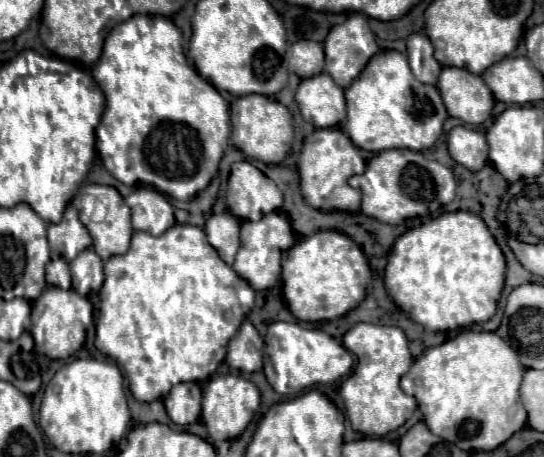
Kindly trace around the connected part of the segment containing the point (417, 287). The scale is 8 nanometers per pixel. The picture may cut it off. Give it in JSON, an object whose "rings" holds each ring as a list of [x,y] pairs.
{"rings":[[[454,211],[454,213],[442,213],[438,215],[436,219],[416,227],[416,229],[410,229],[406,231],[404,235],[400,235],[390,251],[390,257],[388,257],[388,265],[386,265],[386,273],[384,273],[384,285],[386,285],[386,291],[388,295],[394,299],[394,303],[414,321],[414,323],[420,323],[432,331],[454,331],[454,329],[462,329],[462,327],[470,327],[472,323],[484,323],[488,321],[494,313],[496,313],[496,305],[498,305],[498,297],[502,293],[502,287],[504,287],[504,271],[506,271],[506,261],[504,261],[504,255],[498,247],[498,243],[494,241],[492,233],[488,231],[486,223],[482,221],[480,215],[474,215],[474,213],[468,213],[468,211]]]}

